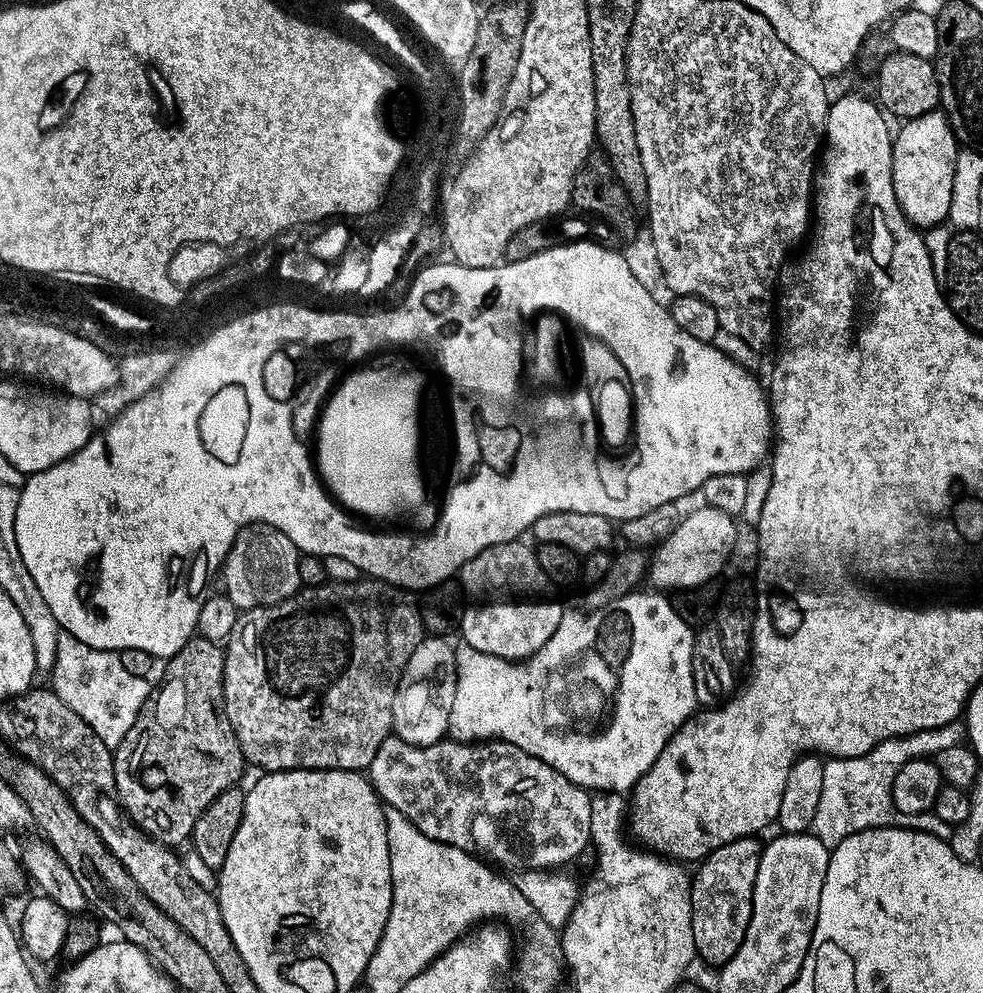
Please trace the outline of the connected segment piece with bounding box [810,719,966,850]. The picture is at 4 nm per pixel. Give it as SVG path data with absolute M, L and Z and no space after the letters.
M963 719L954 722L946 722L946 726L934 727L932 730L916 731L913 735L899 736L894 739L886 739L876 744L866 754L858 755L850 759L838 759L831 757L823 766L822 791L818 800L818 814L814 814L814 822L810 829L811 835L818 838L827 848L837 848L850 834L861 832L864 829L889 827L896 818L893 806L893 782L894 775L908 761L921 758L932 758L942 750L948 750L953 746L965 743L966 724Z

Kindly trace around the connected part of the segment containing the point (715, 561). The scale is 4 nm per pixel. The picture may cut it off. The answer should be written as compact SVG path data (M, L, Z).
M700 506L697 512L692 512L681 519L680 524L667 537L661 540L651 557L647 579L652 579L651 587L656 590L668 590L664 588L696 588L707 580L712 580L724 568L724 563L729 563L732 547L734 546L735 530L737 521L726 515L722 510Z

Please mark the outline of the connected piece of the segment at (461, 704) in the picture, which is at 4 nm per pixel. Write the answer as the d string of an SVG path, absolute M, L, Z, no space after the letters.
M633 590L625 596L619 596L617 600L611 600L606 607L595 610L579 610L572 612L566 610L562 614L562 622L558 622L558 630L542 646L542 650L527 661L503 660L494 654L482 654L482 650L474 650L474 646L461 643L456 648L456 689L454 690L454 706L450 710L450 722L448 723L448 736L453 740L505 740L522 750L526 754L534 754L542 762L554 766L570 782L577 784L579 788L586 788L593 793L597 792L623 792L631 793L637 781L662 754L670 737L679 730L689 718L697 711L696 695L694 694L694 674L692 673L692 637L693 629L686 621L676 613L671 599L664 597L656 590L640 592Z

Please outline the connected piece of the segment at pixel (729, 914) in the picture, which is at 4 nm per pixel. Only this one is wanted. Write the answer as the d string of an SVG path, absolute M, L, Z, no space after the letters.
M756 836L738 838L718 846L709 856L699 861L700 868L691 877L692 882L692 929L696 955L708 964L722 966L738 954L742 938L750 926L754 882L758 878L758 862L762 844Z

